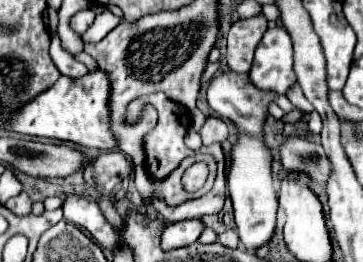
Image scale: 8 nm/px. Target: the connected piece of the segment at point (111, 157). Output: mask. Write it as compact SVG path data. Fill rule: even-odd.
M106 152L106 154L100 154L84 170L84 178L88 182L98 184L98 190L102 194L100 208L102 208L104 216L110 220L110 224L114 224L114 226L122 226L122 216L114 210L114 206L110 202L110 196L112 196L116 184L124 182L132 174L134 174L134 162L130 162L126 158L126 154L122 154L122 152Z

